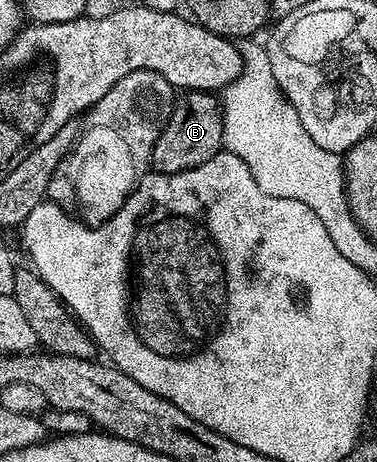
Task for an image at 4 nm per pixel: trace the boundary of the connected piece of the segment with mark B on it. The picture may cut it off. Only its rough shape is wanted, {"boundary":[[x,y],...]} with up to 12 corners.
{"boundary":[[188,91],[170,108],[150,167],[205,167],[223,147],[219,100]]}

